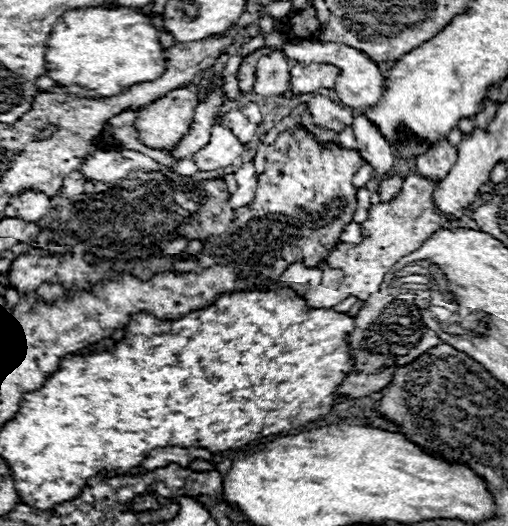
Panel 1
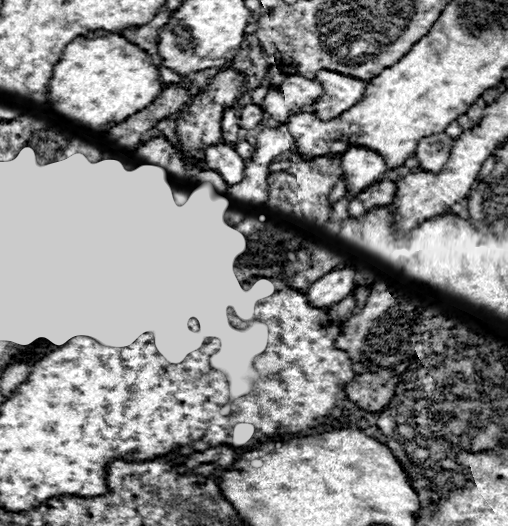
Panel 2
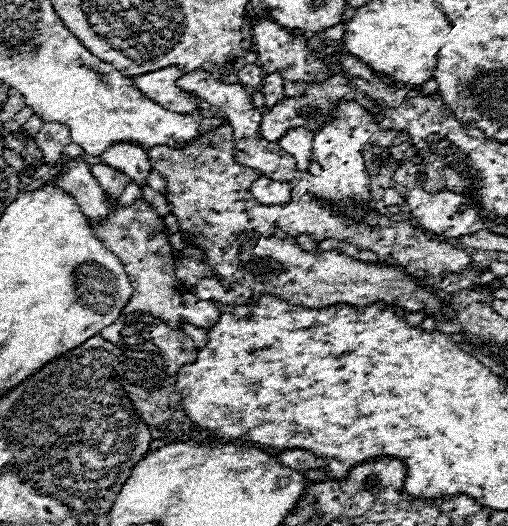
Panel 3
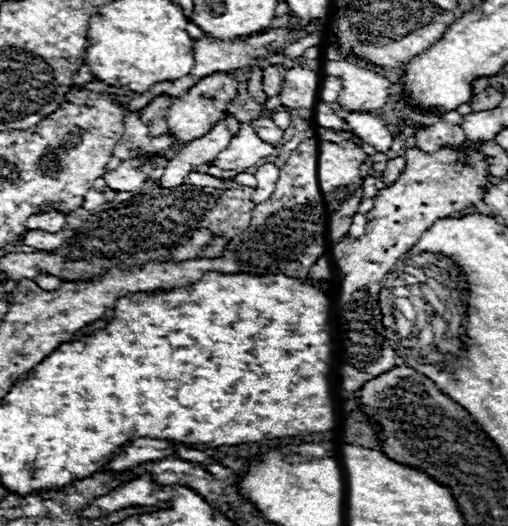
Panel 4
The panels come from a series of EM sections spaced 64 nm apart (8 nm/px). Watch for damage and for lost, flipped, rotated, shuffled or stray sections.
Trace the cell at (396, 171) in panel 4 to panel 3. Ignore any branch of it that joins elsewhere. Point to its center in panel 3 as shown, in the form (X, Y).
(112, 181)

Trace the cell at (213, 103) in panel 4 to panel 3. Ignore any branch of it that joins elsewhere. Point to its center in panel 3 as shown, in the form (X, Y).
(349, 146)

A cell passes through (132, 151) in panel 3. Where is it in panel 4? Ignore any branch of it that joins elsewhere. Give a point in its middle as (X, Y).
(370, 128)

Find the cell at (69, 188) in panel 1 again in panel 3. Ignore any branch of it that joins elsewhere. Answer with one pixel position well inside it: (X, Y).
(392, 198)

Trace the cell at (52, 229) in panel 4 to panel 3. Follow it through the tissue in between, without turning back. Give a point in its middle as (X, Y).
(449, 215)

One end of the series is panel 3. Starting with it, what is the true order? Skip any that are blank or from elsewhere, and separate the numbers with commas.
3, 2, 1, 4

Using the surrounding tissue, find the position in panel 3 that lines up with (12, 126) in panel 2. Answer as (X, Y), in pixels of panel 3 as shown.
(495, 147)

